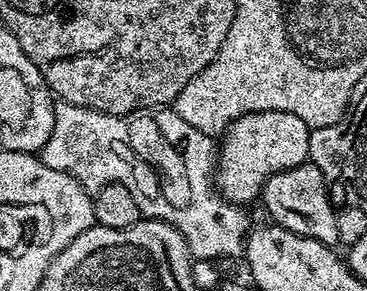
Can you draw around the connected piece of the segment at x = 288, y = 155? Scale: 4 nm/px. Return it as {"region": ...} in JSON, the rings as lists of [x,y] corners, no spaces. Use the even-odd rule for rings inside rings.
{"region":[[[282,110],[246,112],[232,122],[219,141],[214,183],[228,203],[251,205],[251,200],[261,199],[266,181],[282,170],[305,163],[309,150],[310,129],[302,118],[298,118],[298,114]]]}

